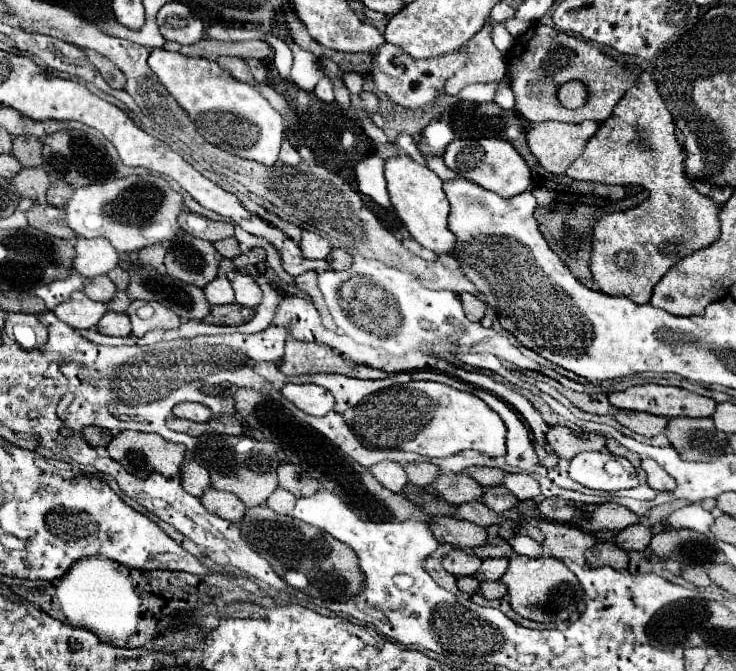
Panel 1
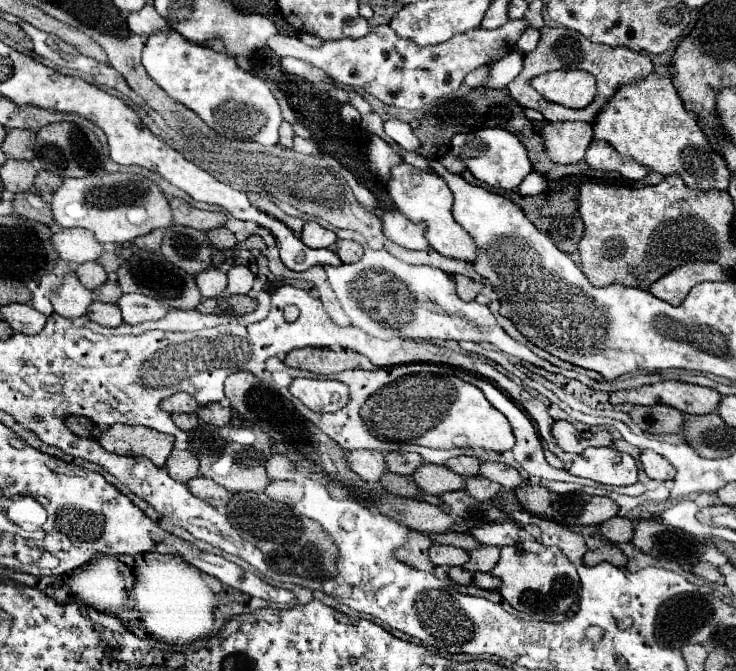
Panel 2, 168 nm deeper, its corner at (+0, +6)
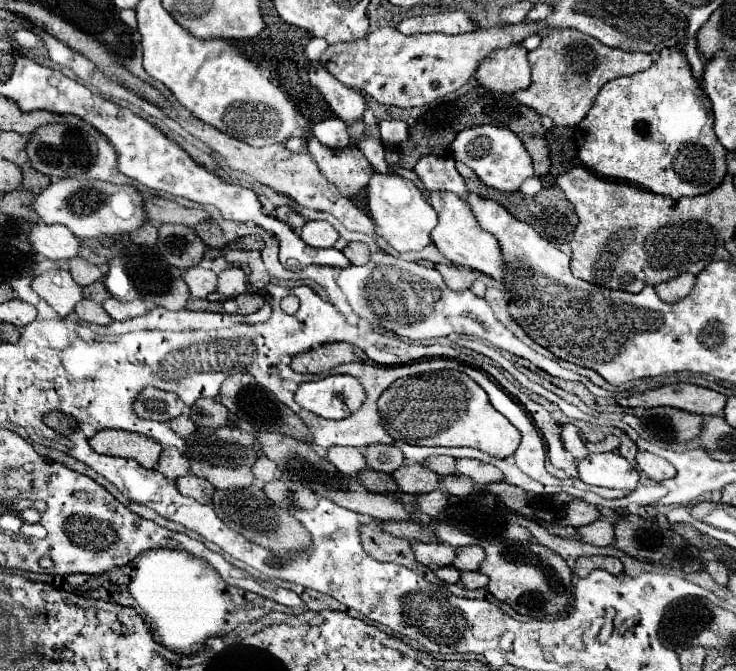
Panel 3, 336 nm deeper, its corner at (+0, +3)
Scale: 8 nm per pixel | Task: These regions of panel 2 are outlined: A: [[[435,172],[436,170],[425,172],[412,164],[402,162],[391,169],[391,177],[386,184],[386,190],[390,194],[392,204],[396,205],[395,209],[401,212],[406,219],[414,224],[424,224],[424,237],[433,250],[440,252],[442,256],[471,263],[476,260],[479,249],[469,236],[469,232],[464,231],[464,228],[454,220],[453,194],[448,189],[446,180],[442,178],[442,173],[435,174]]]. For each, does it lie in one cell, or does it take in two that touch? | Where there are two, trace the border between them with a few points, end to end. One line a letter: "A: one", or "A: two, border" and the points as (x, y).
A: one

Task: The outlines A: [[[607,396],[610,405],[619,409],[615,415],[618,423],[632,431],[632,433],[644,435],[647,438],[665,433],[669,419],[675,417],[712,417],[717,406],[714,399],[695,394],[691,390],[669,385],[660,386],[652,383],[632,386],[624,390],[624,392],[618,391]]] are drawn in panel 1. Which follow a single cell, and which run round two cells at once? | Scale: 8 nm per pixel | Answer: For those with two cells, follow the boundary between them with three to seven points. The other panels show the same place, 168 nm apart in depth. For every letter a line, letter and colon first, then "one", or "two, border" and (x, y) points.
A: two, border (619, 410), (646, 411), (662, 415), (668, 419)

